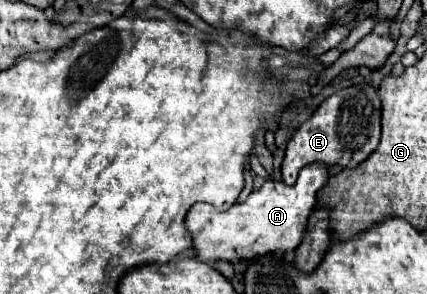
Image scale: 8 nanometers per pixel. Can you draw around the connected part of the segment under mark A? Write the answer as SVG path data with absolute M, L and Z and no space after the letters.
M320 163L306 165L294 187L278 181L264 181L264 185L248 195L244 203L234 203L228 211L216 211L208 203L196 203L186 213L184 225L192 235L192 249L196 257L208 265L216 261L236 263L240 259L264 257L268 253L284 253L300 245L300 233L314 209L316 193L328 181L328 167Z

